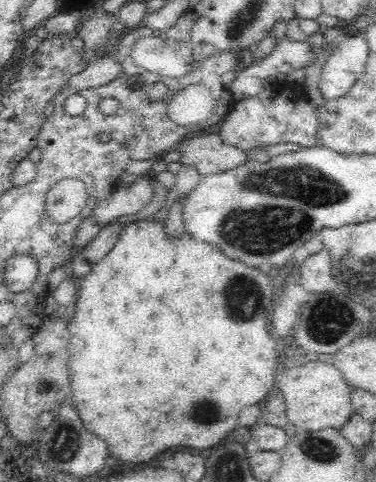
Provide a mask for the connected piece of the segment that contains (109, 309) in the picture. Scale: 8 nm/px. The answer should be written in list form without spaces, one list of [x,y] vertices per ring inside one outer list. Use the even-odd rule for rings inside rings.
[[[140,219],[128,224],[119,241],[105,256],[105,259],[102,259],[85,277],[77,279],[77,284],[80,288],[79,295],[75,302],[75,311],[70,318],[69,326],[67,326],[70,332],[68,370],[73,396],[73,398],[70,397],[70,402],[73,402],[79,418],[83,420],[85,430],[103,438],[111,456],[115,456],[123,462],[143,464],[167,450],[179,450],[179,448],[207,450],[207,448],[219,444],[223,438],[227,438],[239,426],[239,414],[245,406],[253,406],[253,404],[265,400],[267,394],[275,388],[274,381],[279,368],[281,368],[281,363],[277,358],[276,337],[269,330],[268,323],[269,310],[276,302],[277,296],[273,294],[274,285],[271,283],[267,270],[259,272],[259,269],[239,264],[237,260],[229,260],[217,248],[213,248],[209,244],[197,244],[195,239],[191,239],[191,236],[187,235],[187,232],[180,238],[169,239],[165,235],[163,220],[154,223],[147,219]],[[127,384],[129,384],[129,388],[131,386],[143,386],[143,388],[117,390]]]

